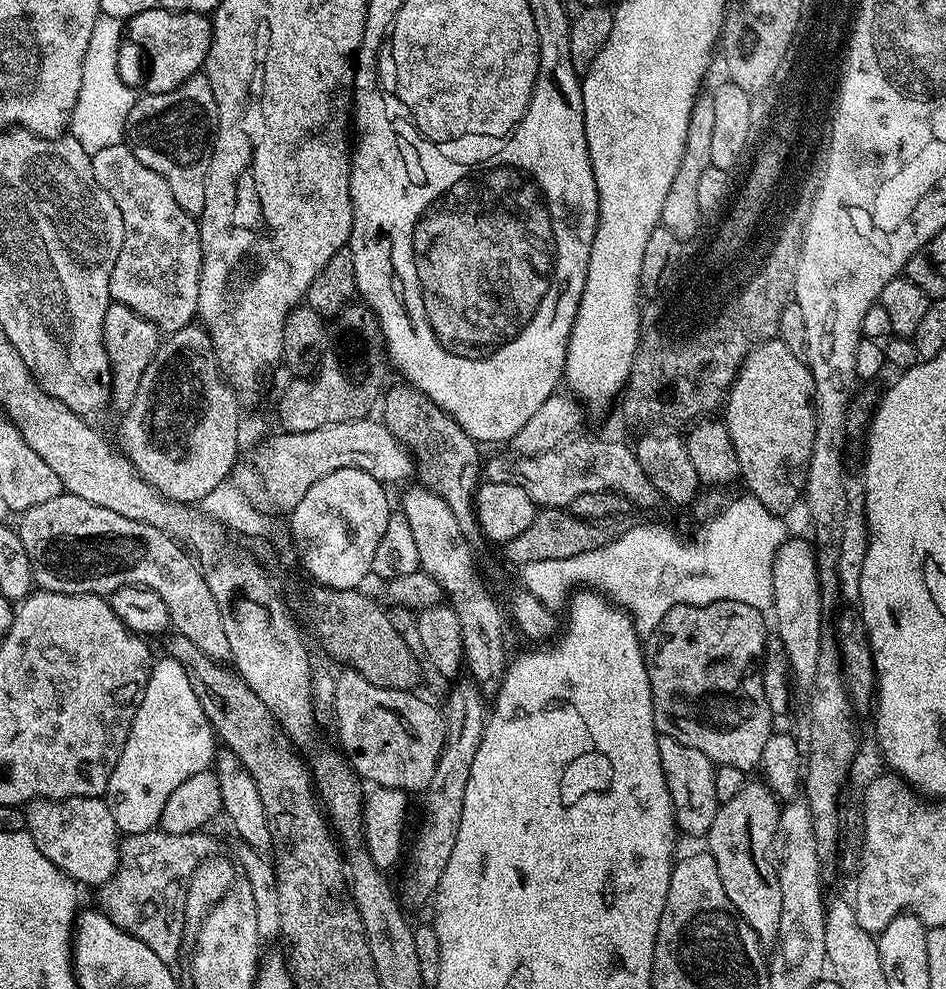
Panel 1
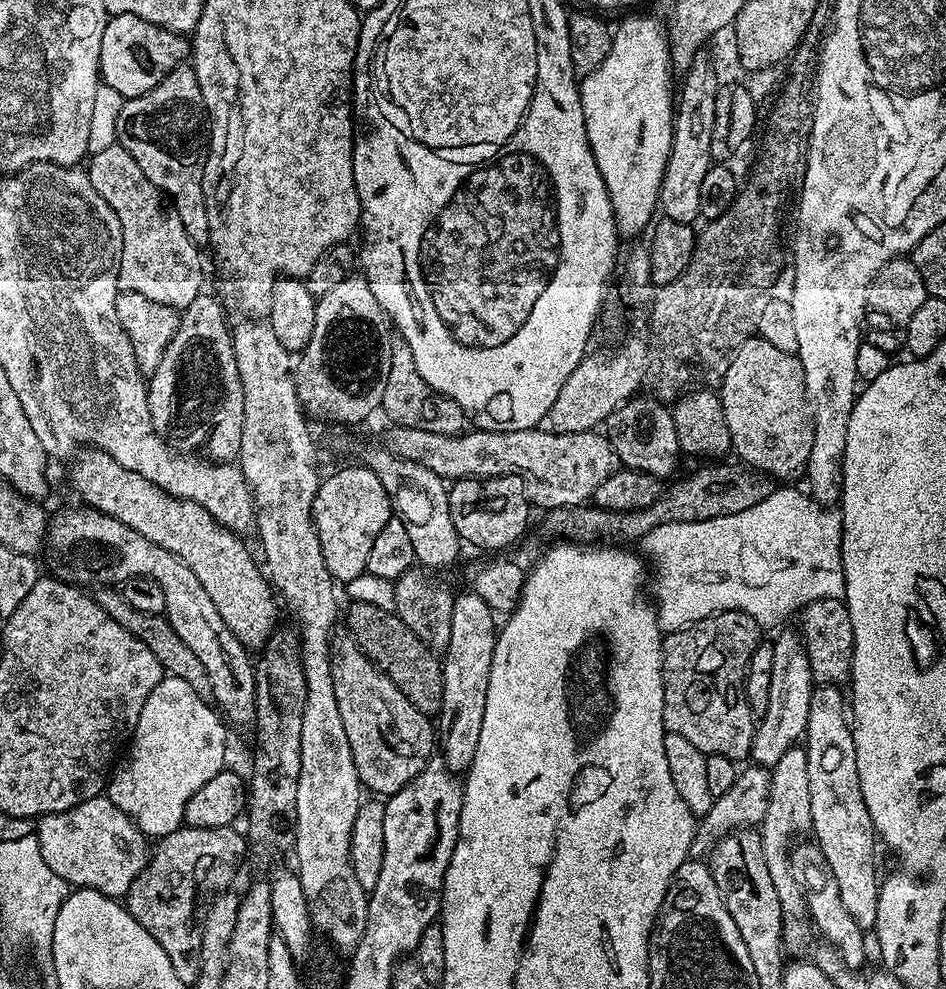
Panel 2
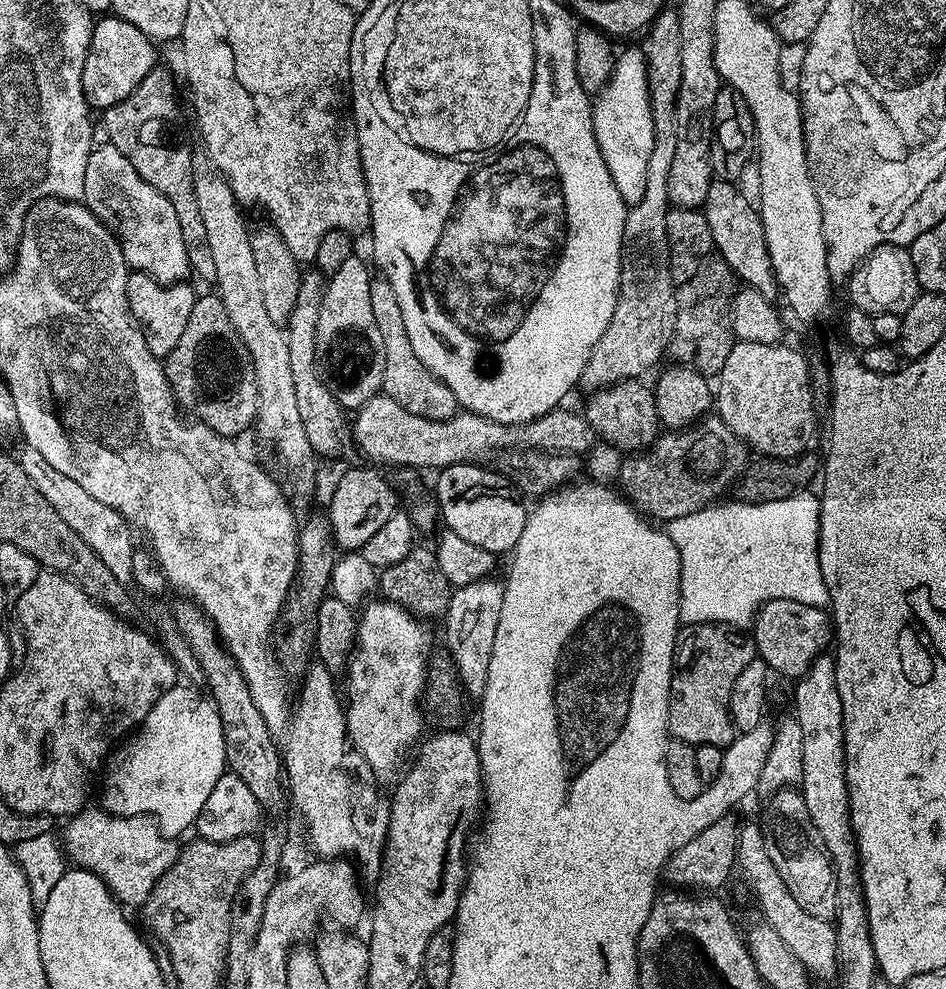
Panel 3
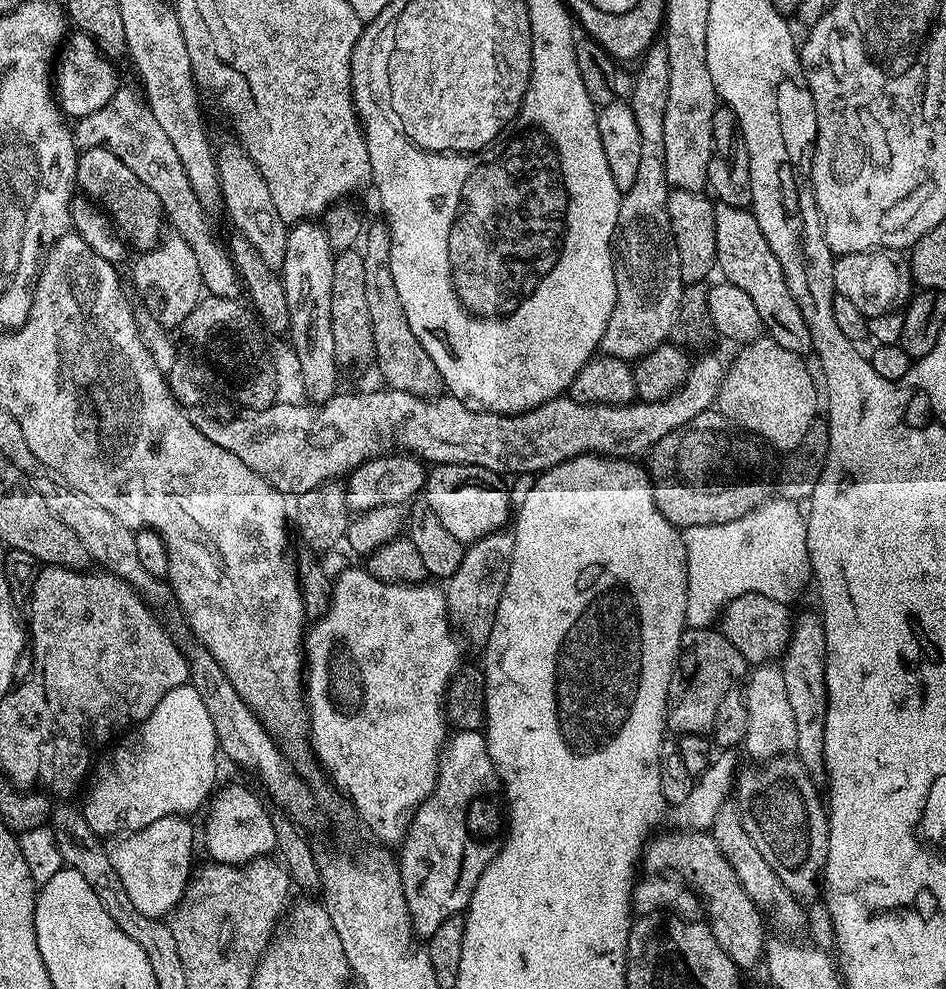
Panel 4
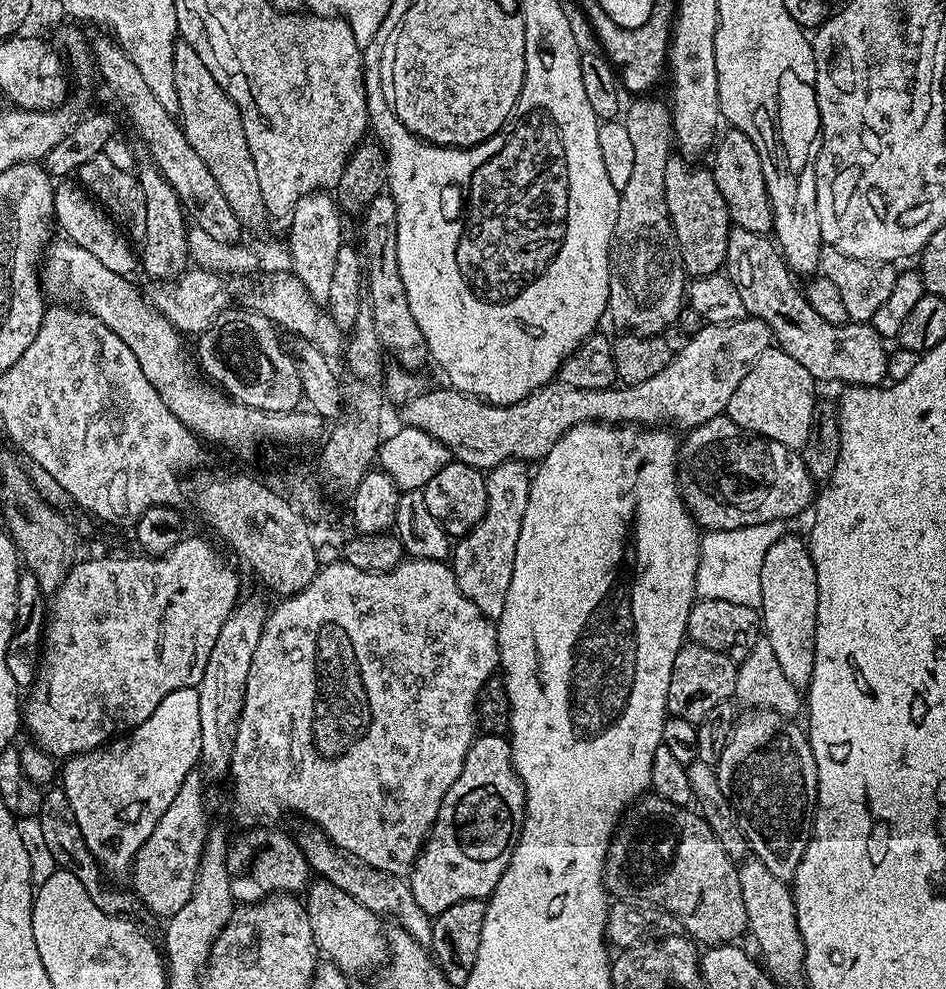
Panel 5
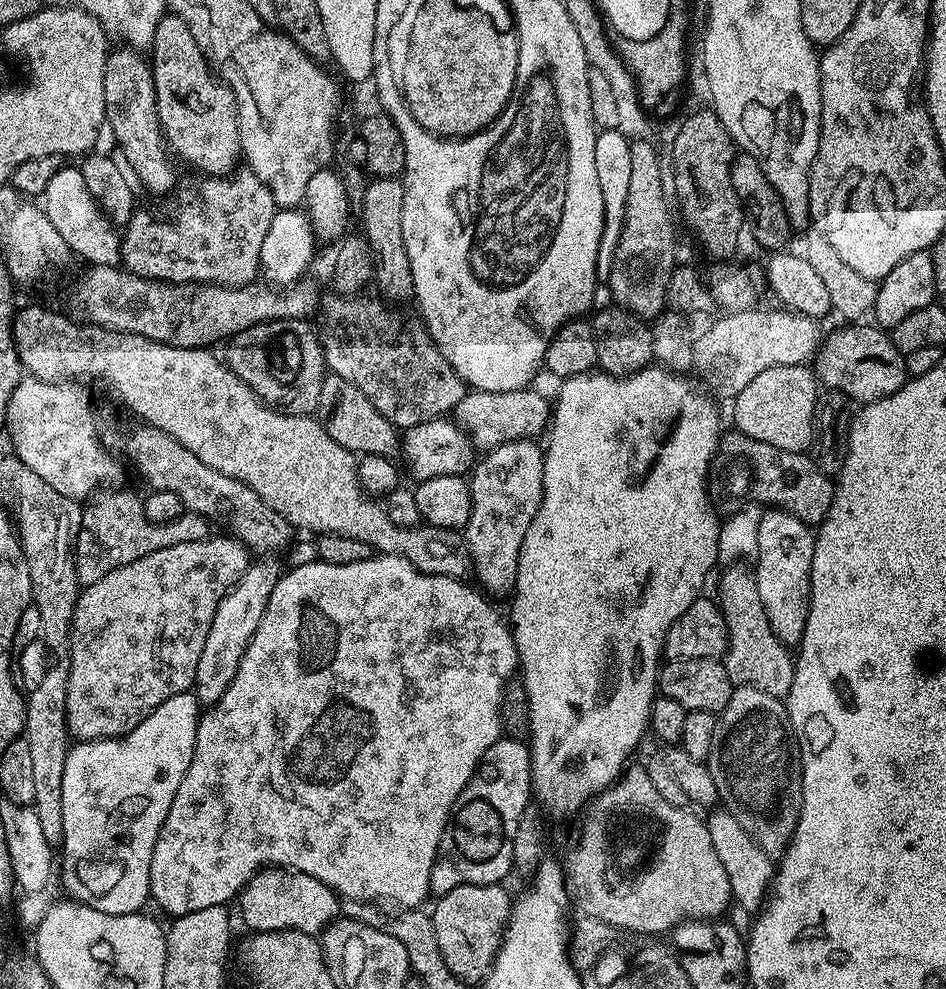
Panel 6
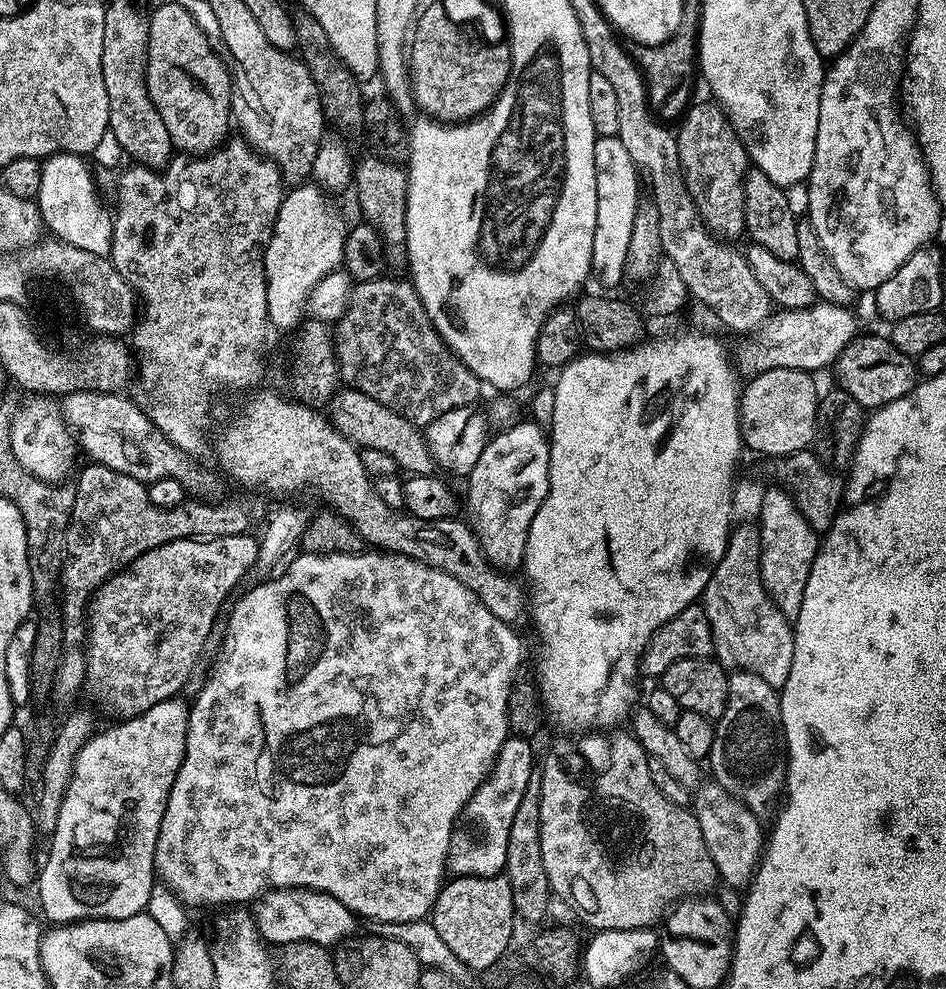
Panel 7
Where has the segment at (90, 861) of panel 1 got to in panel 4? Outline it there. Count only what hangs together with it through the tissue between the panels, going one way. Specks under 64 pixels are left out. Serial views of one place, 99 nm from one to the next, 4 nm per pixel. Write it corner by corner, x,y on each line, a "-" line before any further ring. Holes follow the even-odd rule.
180,814
158,818
158,822
150,822
150,826
142,830
113,839
111,841
113,844
110,844
108,848
110,862
114,862
114,870
118,873
118,878
130,902
134,902
134,906
138,906
141,914
147,914
150,918
167,917
184,899
184,893
188,890
190,877
194,872
194,867
192,868
192,824
184,819
188,818

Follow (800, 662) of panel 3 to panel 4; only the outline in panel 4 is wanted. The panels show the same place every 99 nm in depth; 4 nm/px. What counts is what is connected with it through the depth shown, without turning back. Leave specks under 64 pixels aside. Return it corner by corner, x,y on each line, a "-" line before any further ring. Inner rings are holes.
742,594
742,598
734,598
720,613
718,630
749,666
767,664
783,657
788,648
794,619
794,612
788,607
785,601
766,598
762,594

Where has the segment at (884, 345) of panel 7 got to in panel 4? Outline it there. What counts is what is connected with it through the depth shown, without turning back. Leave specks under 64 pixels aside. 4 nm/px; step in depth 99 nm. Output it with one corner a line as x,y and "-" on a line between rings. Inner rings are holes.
716,204
714,214
714,238
718,241
716,247
716,268
721,272
723,279
727,283
738,286
738,290
746,290
750,294
750,299
758,309
758,318
762,318
764,331
778,346
782,346
791,352
808,354
812,352
812,339
810,330
806,326
806,318
802,316
802,310
798,308
798,302
794,302
794,294
790,294
790,286
786,286
786,278
782,274
782,266
770,250
766,242
766,234
762,234
762,226
758,226
756,216
748,208
739,208
729,204

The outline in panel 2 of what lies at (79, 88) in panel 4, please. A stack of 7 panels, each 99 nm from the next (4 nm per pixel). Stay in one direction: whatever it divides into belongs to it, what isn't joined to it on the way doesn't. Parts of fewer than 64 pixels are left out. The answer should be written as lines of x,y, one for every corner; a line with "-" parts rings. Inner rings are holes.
134,14
109,15
106,31
102,34
100,51
100,79
103,87
118,90
124,100
133,100
158,86
190,56
190,44
181,33
146,22

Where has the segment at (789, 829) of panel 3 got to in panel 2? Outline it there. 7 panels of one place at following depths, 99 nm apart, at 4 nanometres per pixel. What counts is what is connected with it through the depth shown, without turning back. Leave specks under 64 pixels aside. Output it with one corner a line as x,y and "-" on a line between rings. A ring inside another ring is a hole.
814,842
803,843
797,843
793,847
790,866
794,878
798,878
804,891
808,915
812,917
815,931
824,935
821,936
823,943
830,945
848,968
863,969
864,959
868,956
868,948
864,945
865,929
860,928
858,922
854,922
853,916
846,911
846,905
838,891
838,882
834,879
834,874
830,874
830,866
822,850

